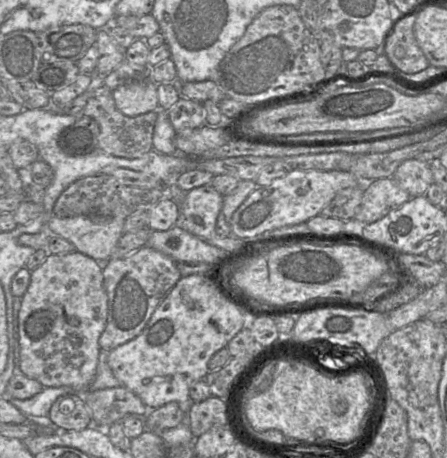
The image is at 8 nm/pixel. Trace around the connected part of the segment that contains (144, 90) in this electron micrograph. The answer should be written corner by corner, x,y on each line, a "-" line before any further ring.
150,78
119,85
113,91
116,108
129,117
158,110
157,85

